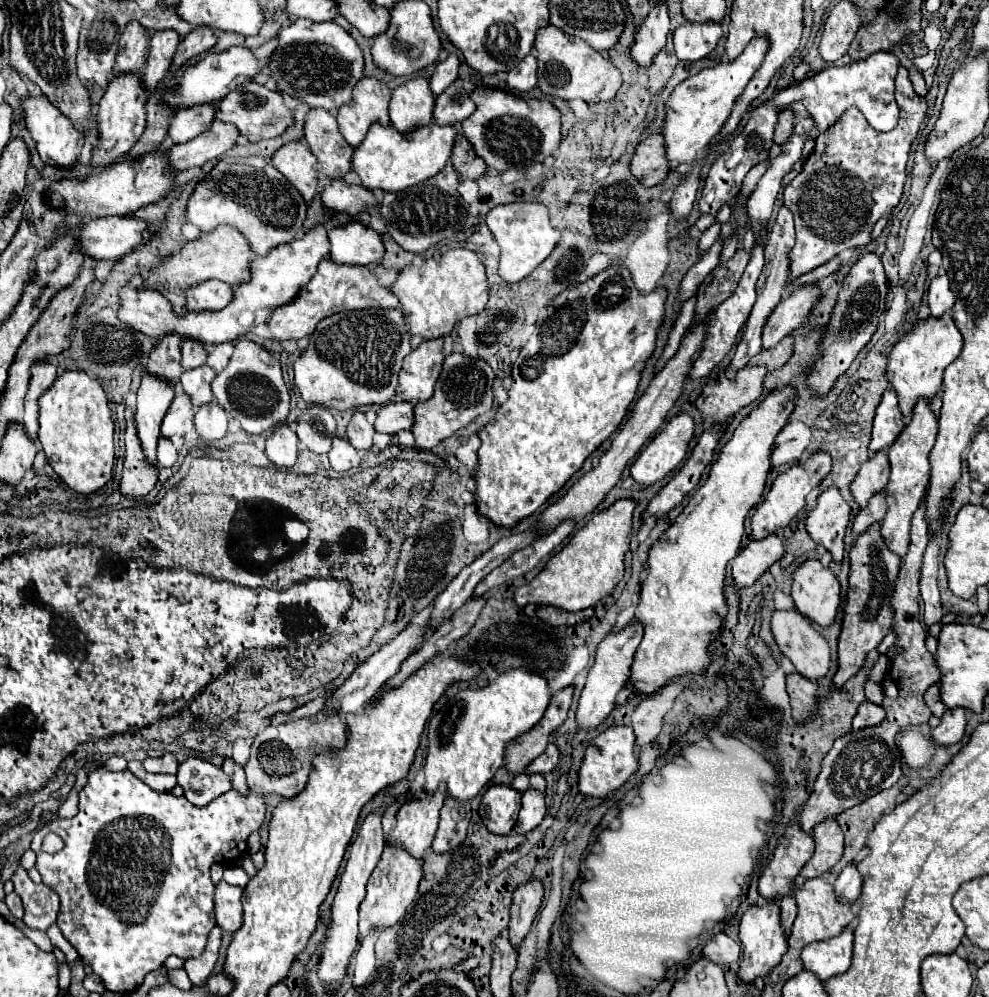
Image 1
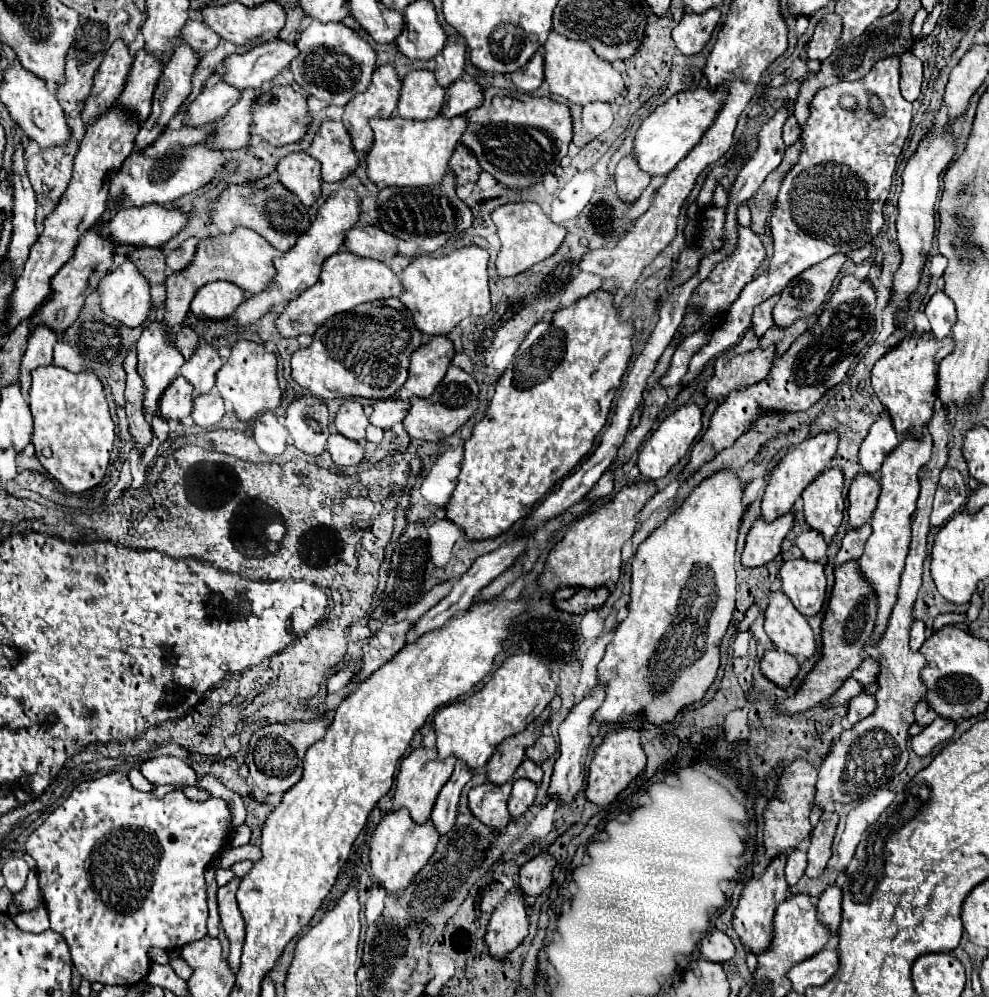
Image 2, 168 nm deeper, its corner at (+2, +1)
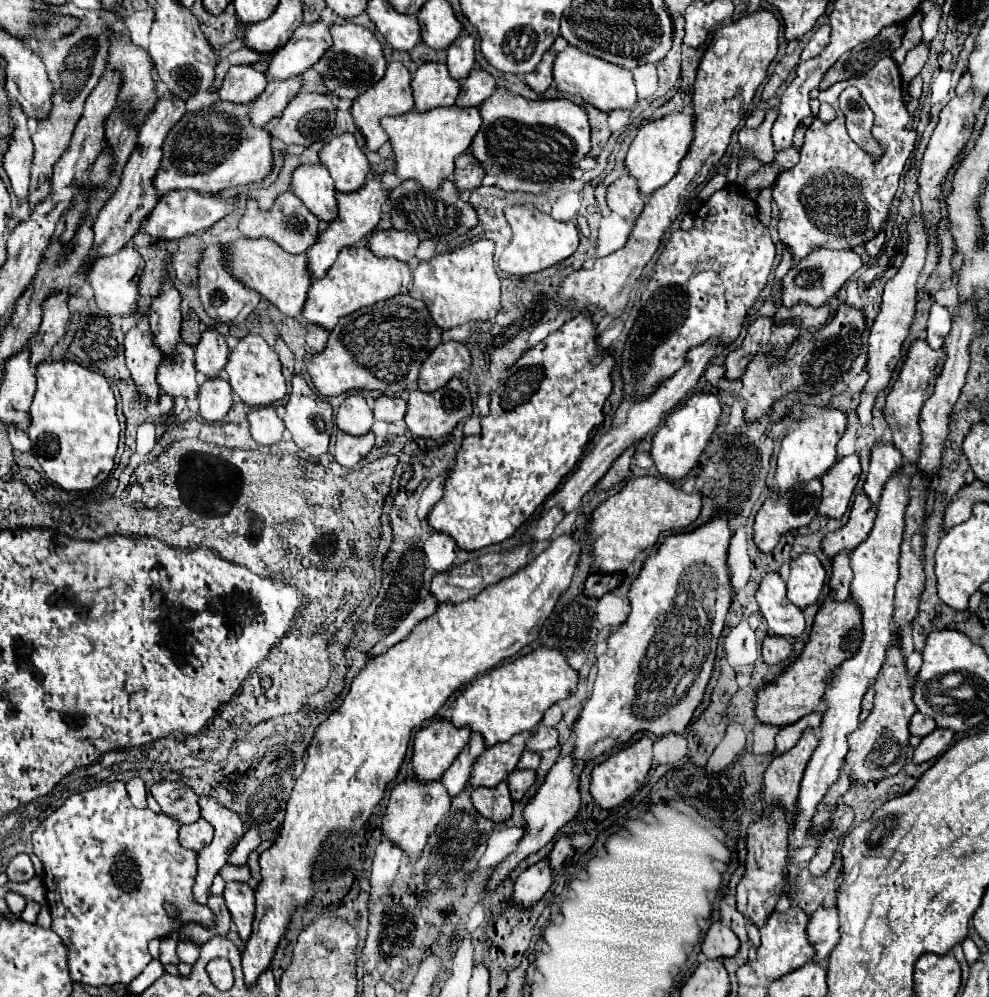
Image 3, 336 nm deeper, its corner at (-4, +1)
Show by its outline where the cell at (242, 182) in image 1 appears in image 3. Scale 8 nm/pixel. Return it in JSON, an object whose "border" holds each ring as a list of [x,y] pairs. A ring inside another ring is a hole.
{"border":[[[287,190],[277,196],[273,208],[267,212],[263,212],[257,206],[257,202],[253,198],[249,198],[247,206],[245,206],[245,214],[239,220],[239,230],[247,238],[261,238],[261,236],[271,238],[289,254],[303,254],[315,242],[315,238],[319,234],[317,224],[319,224],[319,218],[315,214],[311,214],[307,208],[303,208],[303,202],[291,190]]]}

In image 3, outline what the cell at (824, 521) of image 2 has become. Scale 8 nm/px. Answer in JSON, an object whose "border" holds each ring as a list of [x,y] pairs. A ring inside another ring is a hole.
{"border":[[[857,454],[837,460],[821,478],[823,498],[817,514],[827,518],[841,518],[849,506],[851,494],[861,476],[861,466]]]}

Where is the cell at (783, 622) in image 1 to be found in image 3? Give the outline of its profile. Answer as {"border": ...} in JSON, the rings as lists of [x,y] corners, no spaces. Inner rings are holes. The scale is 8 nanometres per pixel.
{"border":[[[775,572],[767,574],[755,598],[773,636],[797,638],[805,632],[807,624],[805,624],[803,612],[801,608],[797,608],[793,602],[787,600],[785,582],[781,580],[779,574]]]}

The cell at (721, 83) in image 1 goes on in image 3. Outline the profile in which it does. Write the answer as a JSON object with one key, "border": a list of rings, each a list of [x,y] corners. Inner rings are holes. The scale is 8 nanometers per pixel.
{"border":[[[673,112],[641,126],[625,158],[629,174],[639,182],[639,188],[641,188],[639,192],[651,194],[657,188],[665,186],[677,174],[677,168],[679,168],[677,164],[689,152],[693,134],[695,134],[695,116],[691,112]]]}

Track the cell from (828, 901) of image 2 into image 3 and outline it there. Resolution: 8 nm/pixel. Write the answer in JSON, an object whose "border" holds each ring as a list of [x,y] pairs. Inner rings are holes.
{"border":[[[819,906],[807,926],[807,934],[811,944],[815,944],[815,960],[825,960],[835,944],[839,942],[839,920],[837,920],[837,908],[825,908]]]}

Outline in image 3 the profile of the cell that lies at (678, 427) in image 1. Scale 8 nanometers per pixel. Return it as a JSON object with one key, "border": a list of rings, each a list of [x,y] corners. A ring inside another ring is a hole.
{"border":[[[693,394],[681,408],[673,410],[667,416],[665,426],[661,426],[659,432],[653,436],[653,446],[649,452],[661,476],[673,478],[673,480],[687,476],[687,472],[697,464],[697,458],[701,456],[703,448],[707,446],[707,442],[717,426],[719,414],[721,414],[721,404],[719,404],[717,396]]]}

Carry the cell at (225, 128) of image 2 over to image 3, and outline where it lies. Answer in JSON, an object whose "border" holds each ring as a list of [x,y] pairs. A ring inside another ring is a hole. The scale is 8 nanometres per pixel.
{"border":[[[289,78],[289,80],[275,80],[269,82],[267,88],[263,90],[263,94],[259,94],[253,102],[251,102],[251,110],[249,110],[249,120],[255,128],[261,128],[267,120],[279,116],[279,112],[283,112],[283,108],[289,104],[289,100],[301,90],[301,78]]]}

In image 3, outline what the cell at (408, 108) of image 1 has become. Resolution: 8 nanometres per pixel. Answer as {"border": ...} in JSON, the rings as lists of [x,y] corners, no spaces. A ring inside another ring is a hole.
{"border":[[[427,62],[419,66],[411,80],[415,110],[429,112],[433,108],[449,108],[455,104],[459,82],[449,80],[447,66],[441,62]]]}

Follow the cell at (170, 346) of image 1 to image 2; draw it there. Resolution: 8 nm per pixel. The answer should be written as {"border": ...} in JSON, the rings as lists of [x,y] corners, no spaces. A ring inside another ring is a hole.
{"border":[[[237,228],[231,234],[219,234],[215,238],[201,240],[193,262],[179,274],[171,274],[165,282],[167,300],[165,300],[165,320],[163,322],[167,324],[169,332],[173,334],[173,328],[185,322],[185,314],[189,312],[189,304],[191,304],[195,292],[201,286],[205,286],[207,282],[227,280],[227,282],[237,284],[247,294],[259,294],[265,288],[269,288],[269,284],[273,284],[273,276],[275,276],[273,260],[277,256],[281,256],[281,252],[277,252],[265,238],[261,238],[257,232],[253,232],[249,228]]]}

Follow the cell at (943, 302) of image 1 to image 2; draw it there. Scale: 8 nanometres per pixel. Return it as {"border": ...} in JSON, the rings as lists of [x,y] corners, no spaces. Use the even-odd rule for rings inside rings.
{"border":[[[943,292],[933,294],[925,306],[925,314],[931,322],[931,336],[935,340],[949,336],[951,326],[955,322],[955,304],[951,298],[947,298]]]}

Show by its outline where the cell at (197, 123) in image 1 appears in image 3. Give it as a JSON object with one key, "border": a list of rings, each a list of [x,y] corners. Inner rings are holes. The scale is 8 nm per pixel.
{"border":[[[233,66],[219,88],[219,100],[249,104],[251,100],[255,100],[255,96],[259,96],[259,92],[263,92],[265,86],[267,78],[259,70],[251,66]]]}

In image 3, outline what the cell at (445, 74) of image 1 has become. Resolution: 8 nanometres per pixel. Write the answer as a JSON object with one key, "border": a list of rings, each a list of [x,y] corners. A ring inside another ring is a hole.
{"border":[[[465,36],[463,40],[455,40],[447,50],[447,68],[449,76],[457,82],[463,82],[475,64],[475,40]]]}

